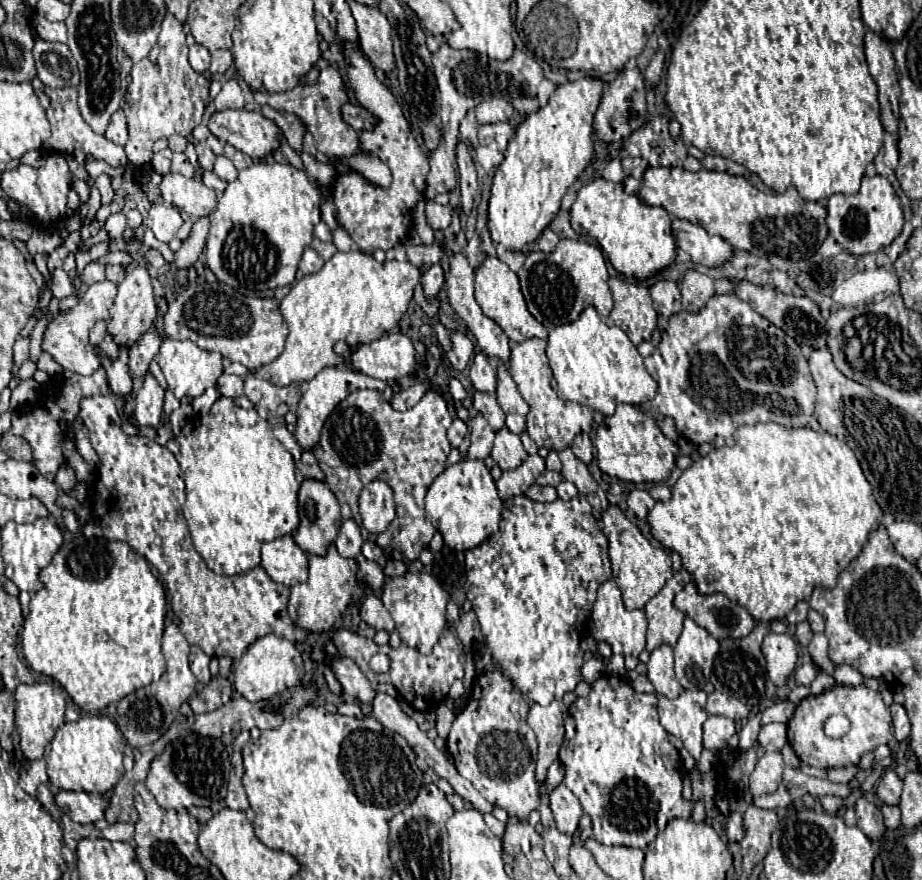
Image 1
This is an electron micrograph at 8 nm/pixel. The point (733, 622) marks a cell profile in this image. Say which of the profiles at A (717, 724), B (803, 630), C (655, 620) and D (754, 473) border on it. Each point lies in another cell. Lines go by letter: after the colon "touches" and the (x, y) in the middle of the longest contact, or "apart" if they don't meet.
A: apart
B: apart
C: touches (674, 598)
D: touches (726, 597)

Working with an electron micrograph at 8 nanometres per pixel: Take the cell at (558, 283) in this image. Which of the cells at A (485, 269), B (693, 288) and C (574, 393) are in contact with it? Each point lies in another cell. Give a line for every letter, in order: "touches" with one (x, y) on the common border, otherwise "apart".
A: touches (526, 304)
B: apart
C: touches (579, 315)

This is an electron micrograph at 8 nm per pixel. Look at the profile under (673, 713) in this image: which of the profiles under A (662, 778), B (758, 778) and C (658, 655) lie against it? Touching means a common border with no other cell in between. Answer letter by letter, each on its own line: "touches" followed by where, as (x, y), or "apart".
A: touches (659, 718)
B: apart
C: touches (669, 697)

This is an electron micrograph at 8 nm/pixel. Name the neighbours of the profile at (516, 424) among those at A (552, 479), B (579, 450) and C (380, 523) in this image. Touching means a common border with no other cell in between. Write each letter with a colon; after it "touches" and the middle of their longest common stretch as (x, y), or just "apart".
A: apart
B: apart
C: apart

